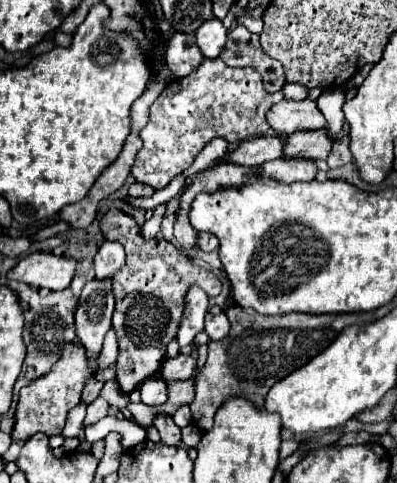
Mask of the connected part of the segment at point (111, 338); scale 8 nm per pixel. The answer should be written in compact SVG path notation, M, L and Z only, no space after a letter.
M111 328L105 336L105 342L103 342L103 350L101 350L101 364L99 368L107 368L109 364L113 364L117 360L117 336L115 336L115 330Z

